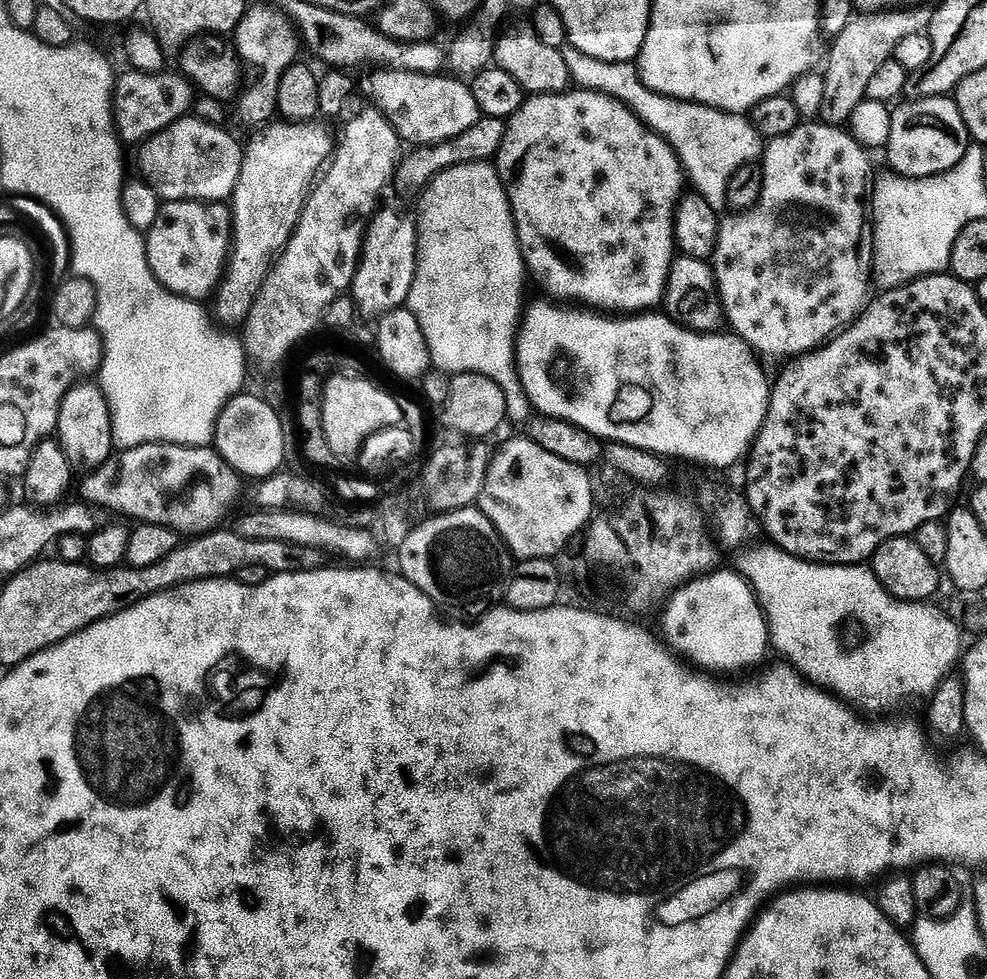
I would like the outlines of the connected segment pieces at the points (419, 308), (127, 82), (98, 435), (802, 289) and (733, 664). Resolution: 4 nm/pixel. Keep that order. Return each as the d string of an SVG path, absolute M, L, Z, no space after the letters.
M491 163L459 164L438 173L428 183L419 200L416 278L406 307L416 315L418 326L422 326L422 334L426 334L433 365L447 374L482 374L498 382L506 394L509 417L520 416L530 408L524 383L520 380L520 370L516 367L516 341L522 327L522 313L526 308L526 261L520 250L508 189Z
M126 70L114 84L114 123L125 145L139 146L163 128L185 119L192 108L194 88L183 75L163 70L156 73Z
M81 382L65 394L60 406L60 417L55 435L60 449L66 454L68 465L77 473L91 474L114 455L112 438L112 411L99 386L92 382Z
M801 122L794 130L790 130L790 134L782 134L782 138L774 138L767 141L766 147L762 152L762 167L764 170L764 185L762 186L762 198L759 202L749 208L747 212L741 212L733 215L733 220L725 219L720 225L720 233L718 234L718 242L716 243L716 254L712 257L710 263L712 271L716 274L716 291L720 297L720 303L724 309L724 314L727 323L732 323L731 331L737 336L741 336L746 343L748 343L757 353L763 354L765 352L768 356L788 356L784 358L795 358L797 356L804 356L807 352L815 352L821 344L827 344L833 336L844 331L849 324L853 324L859 318L861 312L864 311L866 305L869 303L870 295L868 296L868 284L870 288L870 276L866 271L866 264L860 261L860 239L865 239L866 236L866 197L870 192L870 177L873 175L872 164L868 161L870 156L869 149L863 148L861 144L852 136L851 131L845 130L843 127L834 128L829 124L822 124L819 122Z
M717 570L692 580L671 597L671 604L676 632L680 635L676 644L693 665L706 670L722 668L726 672L734 672L758 663L770 652L768 619L739 571Z

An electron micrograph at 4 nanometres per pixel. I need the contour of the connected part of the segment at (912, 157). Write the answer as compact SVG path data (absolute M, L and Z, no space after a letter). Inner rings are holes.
M931 96L930 98L912 98L909 104L901 103L892 113L892 129L890 130L890 142L886 149L888 164L893 173L898 176L910 178L930 178L940 176L943 172L952 172L958 162L966 154L970 143L968 128L963 116L959 112L955 99L948 96Z

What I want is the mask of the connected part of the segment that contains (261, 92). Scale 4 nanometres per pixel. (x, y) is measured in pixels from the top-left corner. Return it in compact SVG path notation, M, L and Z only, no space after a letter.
M268 4L249 5L241 22L234 31L234 43L236 52L240 56L241 63L246 64L244 68L244 80L246 89L240 94L236 106L238 106L238 114L241 120L253 128L260 128L267 125L279 111L277 104L278 88L281 86L282 74L289 69L289 66L296 62L296 52L299 41L293 40L294 36L288 24L287 18L274 7Z

